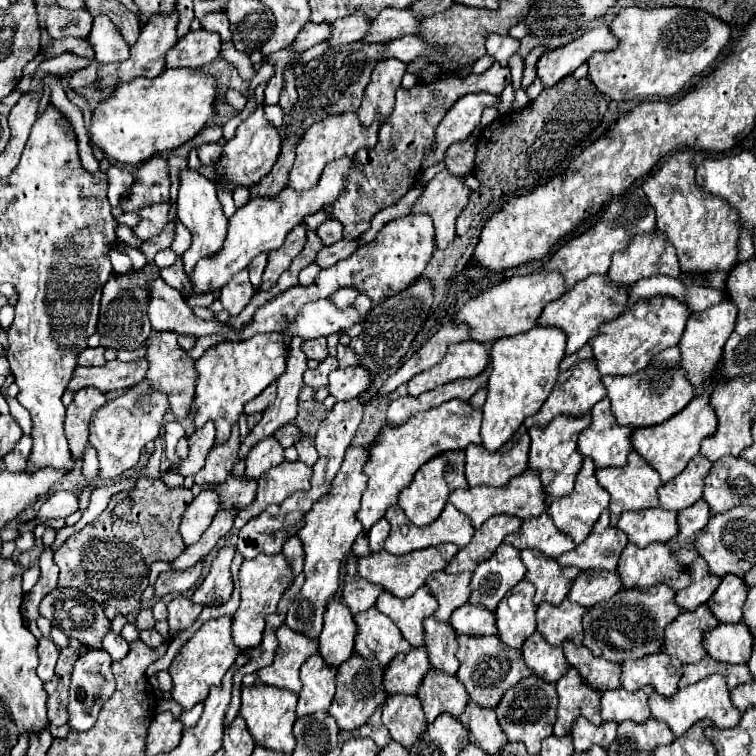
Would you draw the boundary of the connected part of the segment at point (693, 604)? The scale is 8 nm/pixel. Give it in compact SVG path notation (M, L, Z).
M696 558L690 564L690 578L690 586L676 592L676 604L684 610L694 610L704 604L720 584L720 578L708 572L708 564L704 558Z

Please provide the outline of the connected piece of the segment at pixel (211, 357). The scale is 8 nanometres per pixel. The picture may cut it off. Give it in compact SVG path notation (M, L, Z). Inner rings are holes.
M260 334L250 340L240 342L220 342L208 348L202 358L196 360L198 382L194 396L194 424L202 428L208 420L216 424L216 444L226 442L230 436L232 424L238 422L238 416L244 410L244 404L256 398L270 382L274 382L286 368L286 344L282 334Z

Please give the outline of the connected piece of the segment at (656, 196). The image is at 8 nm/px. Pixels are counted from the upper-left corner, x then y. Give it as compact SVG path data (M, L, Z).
M686 150L668 158L668 162L654 174L650 174L642 188L648 194L656 218L658 230L676 248L680 268L690 274L706 274L712 270L730 272L736 264L736 240L740 234L738 216L728 208L722 198L700 190L694 182L694 172L702 164L704 152Z

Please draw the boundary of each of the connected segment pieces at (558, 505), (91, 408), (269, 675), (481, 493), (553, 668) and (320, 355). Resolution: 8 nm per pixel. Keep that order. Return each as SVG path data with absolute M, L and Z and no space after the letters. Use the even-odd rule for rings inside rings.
M584 458L582 468L580 468L580 472L578 472L578 476L576 476L576 484L574 484L572 494L552 500L552 506L550 506L550 510L548 510L548 514L550 514L552 520L554 520L554 526L556 526L560 532L564 532L566 536L570 536L570 538L574 540L574 544L580 544L580 542L588 536L588 532L592 530L594 522L600 518L602 510L606 510L608 504L610 504L610 494L598 484L598 480L594 478L594 470L596 470L596 468L594 468L592 460L590 460L590 458Z
M80 388L74 392L74 400L66 408L66 438L70 442L70 454L74 460L82 456L88 446L88 424L92 414L106 404L106 396L98 388Z
M280 626L276 630L276 638L278 638L278 648L274 662L258 672L258 680L266 686L286 688L298 694L302 688L298 670L308 656L318 652L318 644L286 626Z
M526 470L520 476L514 476L512 482L508 482L508 486L502 486L502 488L478 486L468 490L454 490L448 496L448 502L454 504L462 514L466 514L474 528L480 528L484 520L496 514L512 514L520 520L528 520L530 516L540 516L544 512L544 490L538 480L538 474L534 470Z
M538 632L524 642L522 658L532 670L532 674L542 676L542 680L548 682L560 680L560 676L564 676L564 672L570 668L570 664L562 654L562 648L554 648L546 644L546 640Z
M312 338L312 340L306 340L306 342L302 344L302 350L304 350L306 358L314 358L314 360L322 362L322 360L328 356L326 338Z

